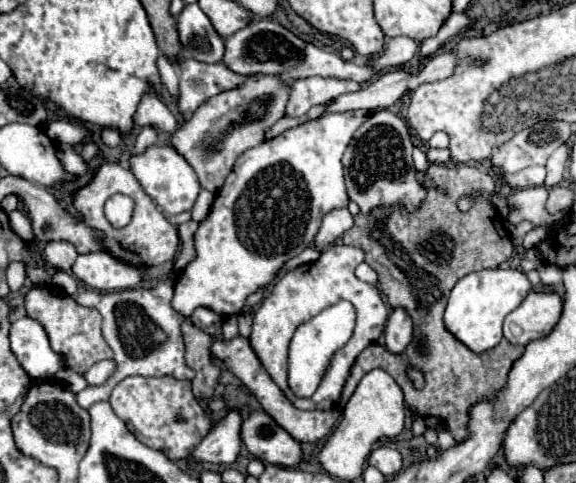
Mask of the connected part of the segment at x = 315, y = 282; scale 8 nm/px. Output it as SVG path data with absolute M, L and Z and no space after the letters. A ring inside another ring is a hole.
M347 207L329 211L323 217L321 227L319 227L315 241L313 241L315 249L321 253L321 257L315 263L301 265L301 267L281 275L275 281L273 289L267 293L267 297L261 301L259 309L253 313L253 329L251 329L251 337L249 337L253 351L257 353L263 367L267 369L271 379L277 383L277 387L285 393L285 397L297 409L303 409L303 411L313 411L313 409L329 411L329 409L333 409L335 403L339 401L341 389L345 385L345 379L349 377L353 363L357 361L357 357L361 355L361 351L365 347L373 345L383 335L383 329L385 329L387 307L383 303L381 293L377 291L375 285L359 281L353 273L355 267L363 261L363 251L357 247L337 247L335 245L335 241L343 235L343 231L347 231L351 227L353 227L353 217L351 217ZM341 299L353 303L353 307L357 309L357 325L353 331L353 339L349 339L345 349L341 349L333 355L333 361L331 361L317 393L309 399L299 399L291 393L291 389L287 385L287 347L289 347L289 341L293 337L293 331L297 325L309 321L309 317L317 315L321 309L325 309Z

